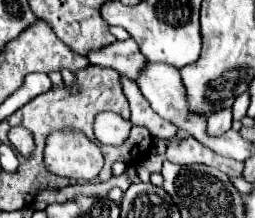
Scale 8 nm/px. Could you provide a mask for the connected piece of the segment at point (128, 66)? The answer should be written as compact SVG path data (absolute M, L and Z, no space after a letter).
M128 38L124 42L114 42L112 46L104 46L100 50L92 50L88 54L88 60L90 60L90 64L114 68L122 76L130 78L132 82L138 80L140 72L144 70L146 62L148 62L132 38Z

